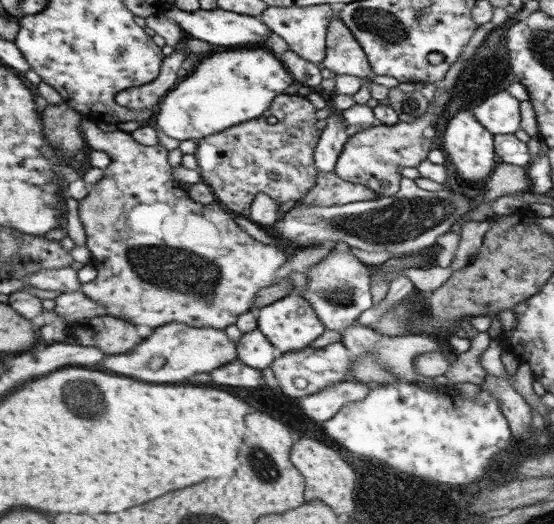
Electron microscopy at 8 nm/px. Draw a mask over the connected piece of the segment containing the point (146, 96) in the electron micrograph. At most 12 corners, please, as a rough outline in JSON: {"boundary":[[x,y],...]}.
{"boundary":[[174,50],[162,59],[147,87],[115,95],[115,103],[142,111],[178,82],[175,72],[189,54]]}

